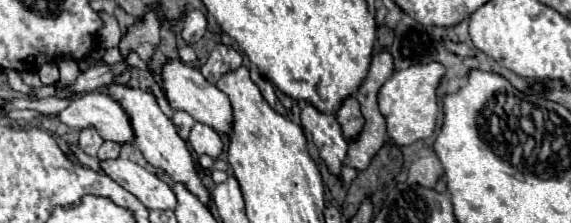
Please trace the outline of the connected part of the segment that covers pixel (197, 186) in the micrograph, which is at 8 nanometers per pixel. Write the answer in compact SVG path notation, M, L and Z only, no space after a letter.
M112 82L106 86L108 88L108 94L112 100L116 100L122 110L128 114L130 118L130 124L132 124L132 130L134 130L134 144L138 146L138 150L144 154L144 158L156 166L156 168L162 168L170 178L172 182L184 182L188 186L188 190L192 194L196 194L204 204L208 202L208 192L204 190L202 186L202 178L196 174L194 170L194 158L192 158L192 152L188 148L188 144L176 134L176 128L172 124L170 118L166 118L156 102L156 98L146 92L146 90L140 90L140 88L132 88L128 84L120 84L120 82Z

